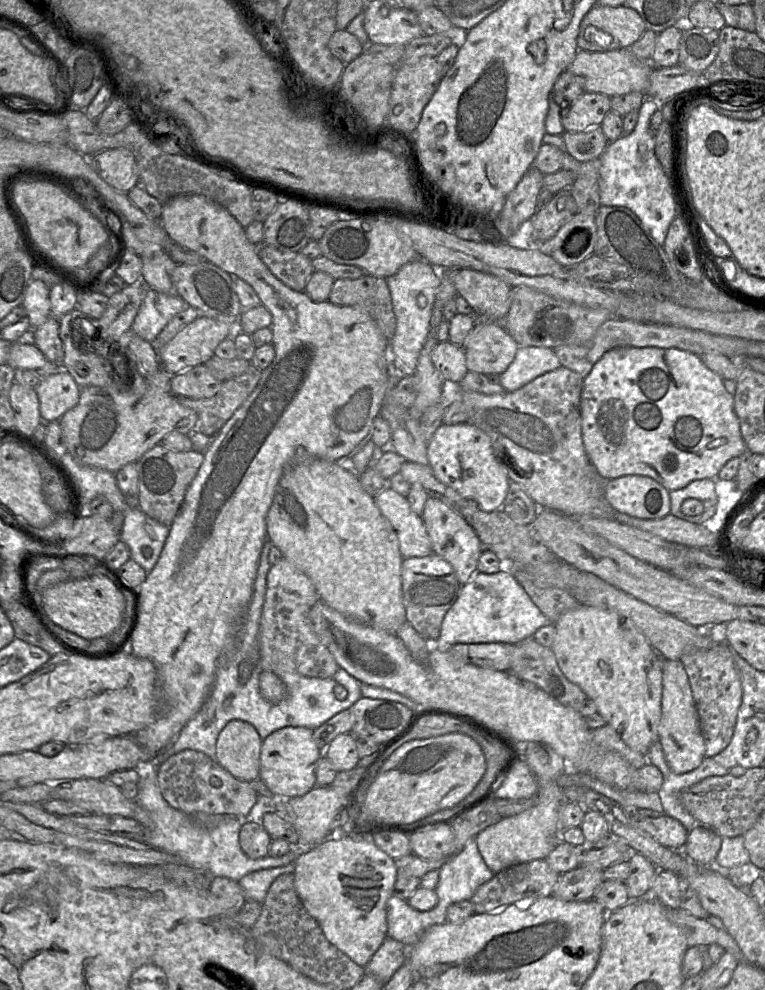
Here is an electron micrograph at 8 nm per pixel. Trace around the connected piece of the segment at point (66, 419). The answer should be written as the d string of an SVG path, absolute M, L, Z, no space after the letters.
M163 367L152 377L144 377L143 386L132 383L130 390L123 392L115 388L88 386L80 388L79 403L68 410L59 420L65 437L67 451L74 460L85 466L116 473L131 462L138 462L150 449L160 444L172 432L190 435L197 430L197 413L182 405L171 391L171 374Z

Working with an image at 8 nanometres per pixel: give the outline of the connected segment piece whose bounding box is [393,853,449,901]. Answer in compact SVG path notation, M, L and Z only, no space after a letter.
M412 853L394 860L397 877L393 896L407 901L419 887L421 878L431 870L439 871L449 859L425 860Z

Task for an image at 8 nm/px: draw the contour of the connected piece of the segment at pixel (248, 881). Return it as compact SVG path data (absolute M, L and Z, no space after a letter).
M294 863L277 868L269 868L251 872L242 877L238 883L243 889L245 901L263 903L272 883L283 874L294 873Z

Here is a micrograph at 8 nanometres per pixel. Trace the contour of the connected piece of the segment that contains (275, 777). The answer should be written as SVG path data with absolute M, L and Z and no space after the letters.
M285 727L274 731L263 740L259 778L277 799L301 797L316 786L315 771L319 759L323 756L323 750L315 742L313 730L306 727Z

